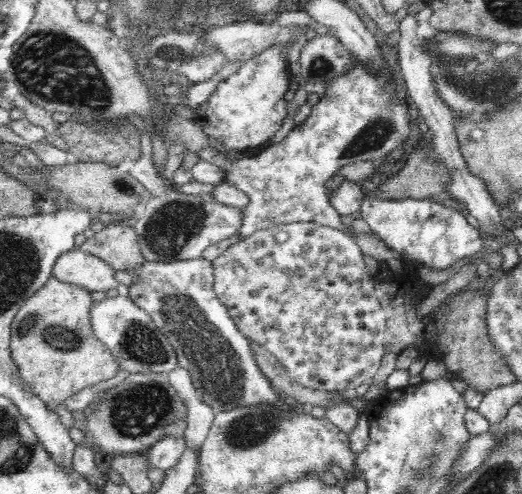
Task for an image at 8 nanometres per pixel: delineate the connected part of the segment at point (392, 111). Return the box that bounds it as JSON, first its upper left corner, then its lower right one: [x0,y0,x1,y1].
[198,62,413,237]

